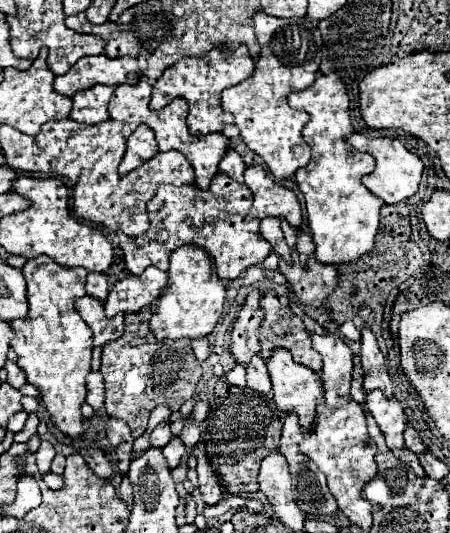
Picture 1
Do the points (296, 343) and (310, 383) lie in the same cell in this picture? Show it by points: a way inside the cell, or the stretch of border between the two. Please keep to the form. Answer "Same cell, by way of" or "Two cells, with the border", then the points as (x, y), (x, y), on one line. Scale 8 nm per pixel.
Two cells, with the border (266, 363), (272, 357), (275, 349), (286, 349), (289, 350), (289, 353), (292, 353), (293, 359), (299, 365), (307, 366), (313, 373), (321, 375)

